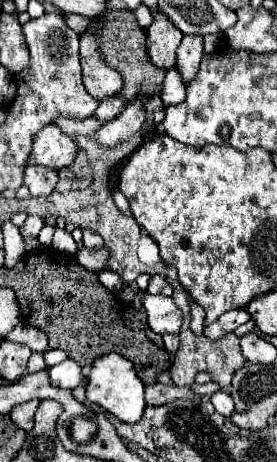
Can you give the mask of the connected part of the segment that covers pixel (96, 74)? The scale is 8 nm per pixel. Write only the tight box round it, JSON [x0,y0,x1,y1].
[81,31,123,99]

